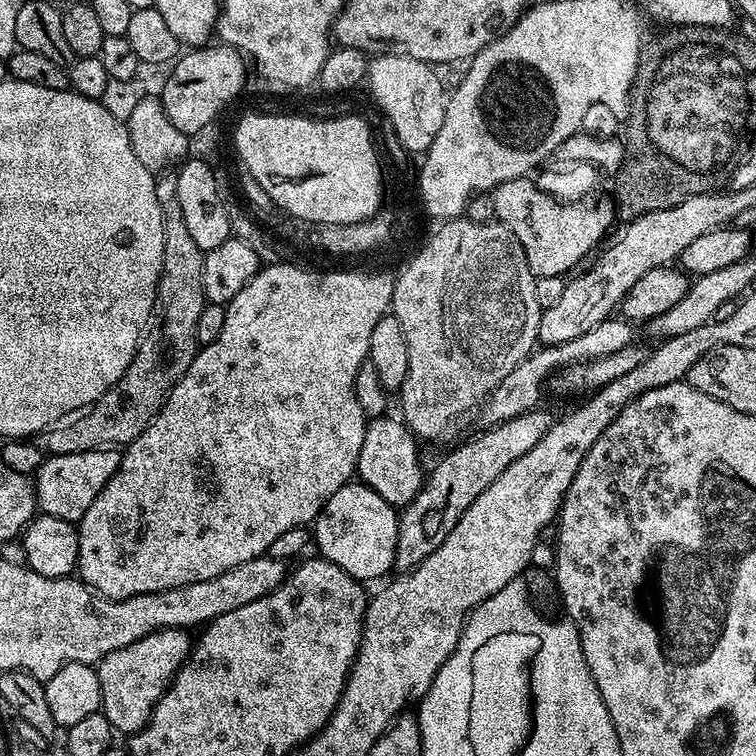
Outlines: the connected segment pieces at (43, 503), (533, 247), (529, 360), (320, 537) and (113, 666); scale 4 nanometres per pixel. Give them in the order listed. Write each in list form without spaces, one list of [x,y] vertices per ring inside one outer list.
[[[115,447],[91,448],[88,452],[74,454],[49,455],[34,473],[36,503],[39,511],[46,516],[62,518],[66,522],[76,524],[84,517],[86,510],[94,506],[94,498],[102,494],[106,482],[118,470],[121,453]]]
[[[532,178],[502,182],[491,195],[495,219],[507,226],[514,238],[518,238],[522,250],[526,250],[526,262],[530,262],[530,270],[538,278],[571,273],[571,268],[607,234],[614,221],[611,207],[583,208],[583,203],[556,199],[544,192]]]
[[[609,318],[598,322],[594,330],[586,330],[582,338],[574,338],[574,342],[562,342],[561,344],[550,344],[537,347],[529,356],[488,395],[482,405],[482,413],[488,419],[489,425],[495,426],[512,420],[515,416],[521,416],[523,412],[531,412],[537,407],[540,400],[540,391],[544,383],[555,377],[561,370],[568,368],[571,364],[583,364],[594,358],[602,358],[606,354],[614,354],[622,350],[626,345],[633,343],[633,325],[623,318]]]
[[[349,482],[344,484],[322,506],[314,521],[314,544],[320,547],[323,559],[337,564],[346,574],[356,580],[369,582],[379,576],[387,577],[396,566],[396,547],[398,546],[398,526],[400,518],[382,494],[378,494],[365,484]]]
[[[160,628],[156,632],[146,634],[138,638],[138,642],[130,642],[130,646],[114,650],[101,658],[96,673],[100,683],[100,707],[104,716],[117,733],[131,734],[140,731],[148,723],[150,714],[156,703],[162,698],[162,694],[168,691],[168,686],[175,678],[176,672],[184,661],[188,659],[190,651],[190,636],[183,628]]]

